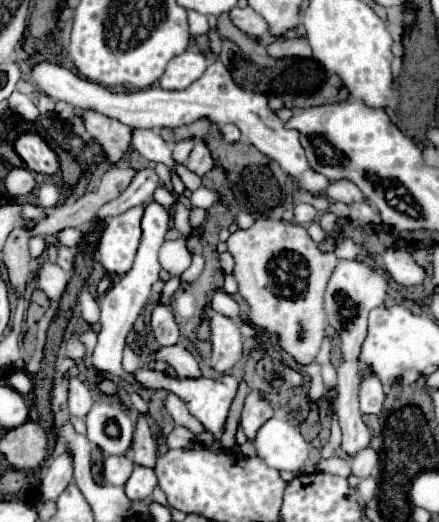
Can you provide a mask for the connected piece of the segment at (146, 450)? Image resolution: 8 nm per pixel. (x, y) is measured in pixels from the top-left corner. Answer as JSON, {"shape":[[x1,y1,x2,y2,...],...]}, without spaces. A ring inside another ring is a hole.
{"shape":[[139,413,137,415,137,429,135,429,135,437,133,437,133,459,137,465,155,467,155,459,157,459,155,453,157,453,157,449,155,449,153,437,151,437,147,415]]}

